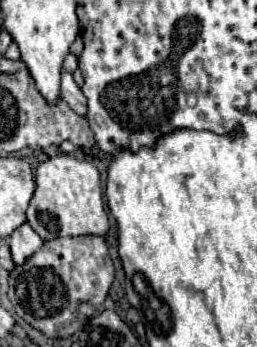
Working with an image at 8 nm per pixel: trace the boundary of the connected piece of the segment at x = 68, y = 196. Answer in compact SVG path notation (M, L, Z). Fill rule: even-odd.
M56 155L36 169L36 191L26 211L28 223L42 239L66 237L66 235L98 235L106 237L110 231L108 213L102 199L100 171L84 159L70 155Z

